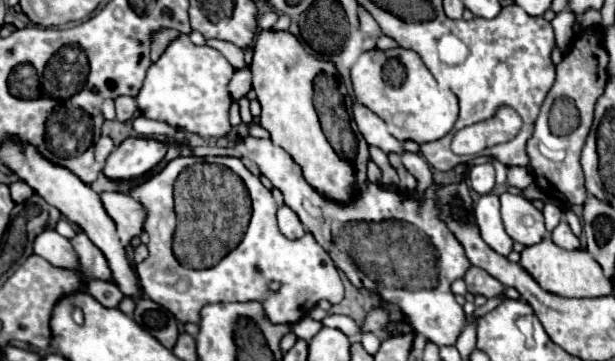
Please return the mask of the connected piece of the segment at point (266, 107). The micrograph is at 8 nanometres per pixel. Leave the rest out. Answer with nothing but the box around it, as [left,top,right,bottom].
[253,31,371,203]

